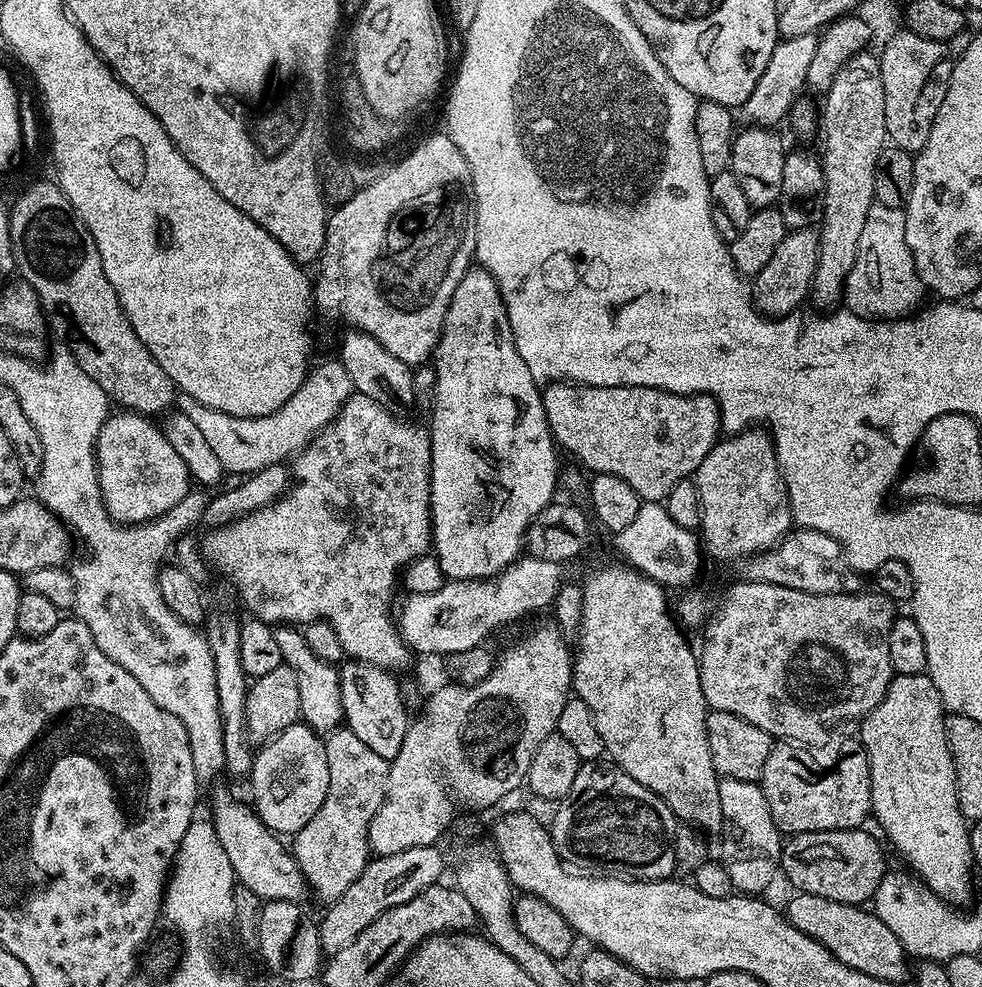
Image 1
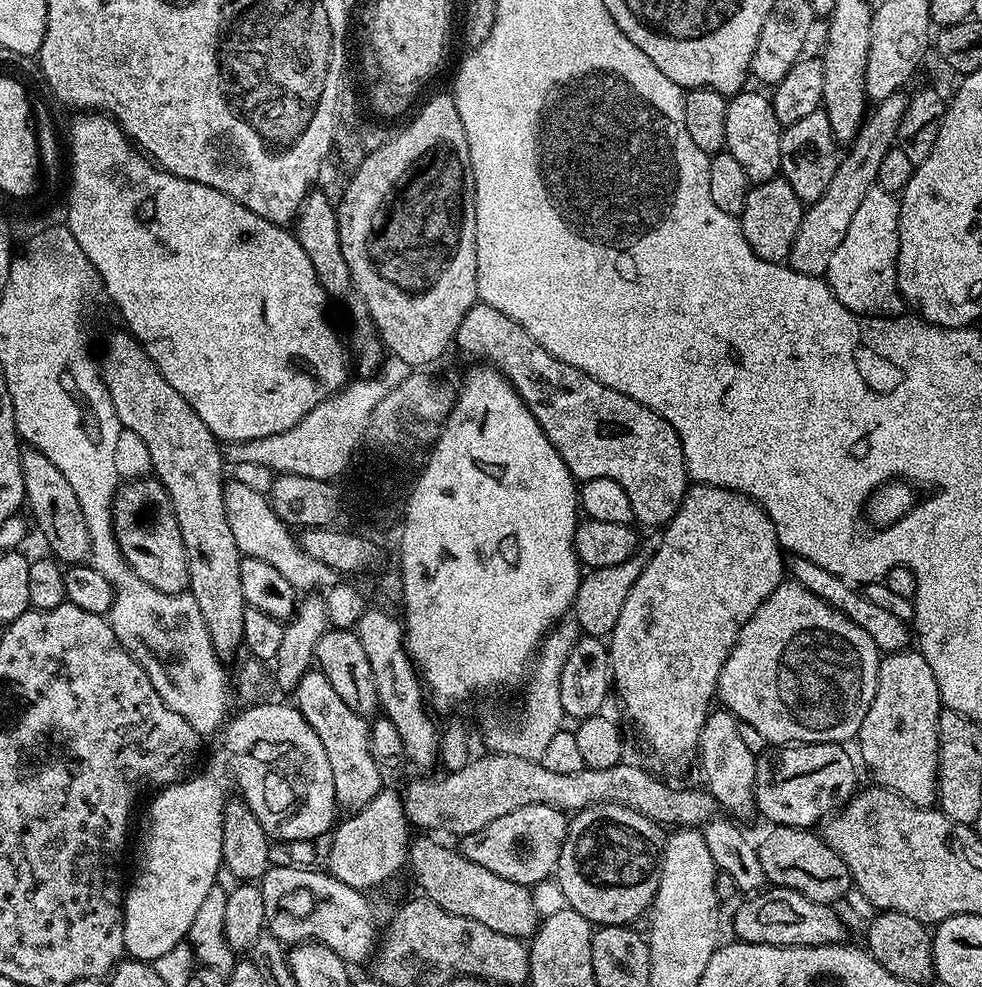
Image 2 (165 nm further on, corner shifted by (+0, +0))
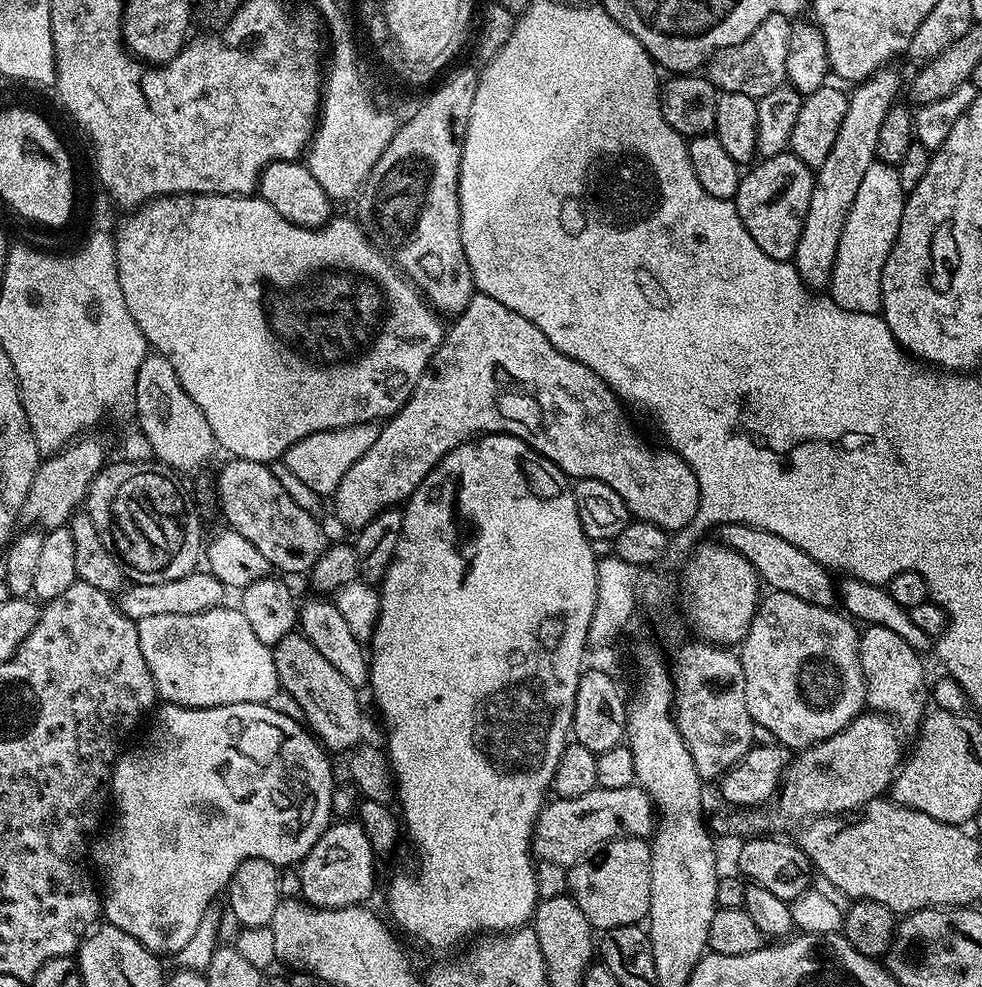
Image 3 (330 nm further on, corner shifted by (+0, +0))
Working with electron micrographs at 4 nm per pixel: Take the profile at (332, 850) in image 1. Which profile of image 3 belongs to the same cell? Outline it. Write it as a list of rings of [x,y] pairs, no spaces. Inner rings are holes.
[[[295,631],[282,638],[282,642],[272,648],[272,657],[278,670],[281,689],[296,699],[301,712],[299,715],[325,749],[344,754],[365,739],[364,712],[356,697],[357,689],[342,673],[334,670],[326,658],[322,658],[322,653],[303,634]]]

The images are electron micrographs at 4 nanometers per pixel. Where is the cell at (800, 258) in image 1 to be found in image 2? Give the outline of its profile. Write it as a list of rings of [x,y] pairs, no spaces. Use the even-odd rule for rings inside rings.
[[[901,90],[890,94],[890,98],[879,101],[867,113],[860,135],[847,145],[846,151],[841,155],[840,165],[834,170],[834,178],[830,178],[830,186],[826,186],[826,194],[822,194],[816,204],[807,205],[798,226],[798,234],[794,238],[794,246],[787,258],[787,263],[795,272],[819,277],[827,273],[830,257],[834,255],[834,250],[838,250],[842,238],[846,238],[846,229],[854,219],[862,198],[866,198],[866,194],[877,187],[876,179],[882,166],[882,158],[886,158],[888,151],[896,144],[898,126],[902,122],[902,114],[906,114],[909,99],[909,93]]]

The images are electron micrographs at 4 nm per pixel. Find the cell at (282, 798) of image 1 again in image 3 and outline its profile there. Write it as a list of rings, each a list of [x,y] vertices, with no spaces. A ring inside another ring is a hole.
[[[167,702],[161,703],[155,709],[156,721],[148,732],[148,741],[138,745],[133,752],[121,751],[116,757],[116,763],[111,765],[110,804],[111,807],[116,807],[116,817],[112,820],[112,829],[101,838],[100,845],[96,848],[96,860],[100,863],[101,874],[104,875],[102,916],[107,923],[126,930],[126,934],[142,942],[142,946],[146,946],[152,952],[175,954],[182,950],[186,942],[193,937],[206,904],[217,899],[227,889],[234,870],[238,870],[243,860],[265,860],[277,866],[299,865],[333,819],[332,764],[328,761],[329,753],[295,715],[287,716],[286,713],[272,707],[276,706],[271,703],[250,702],[213,708],[187,708]]]

